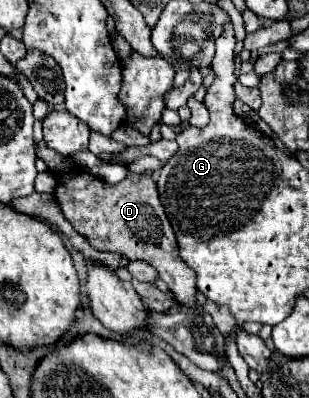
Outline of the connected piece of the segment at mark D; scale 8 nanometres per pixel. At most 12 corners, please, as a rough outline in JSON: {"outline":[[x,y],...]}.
{"outline":[[72,169],[54,195],[94,249],[152,265],[198,305],[156,183]]}

